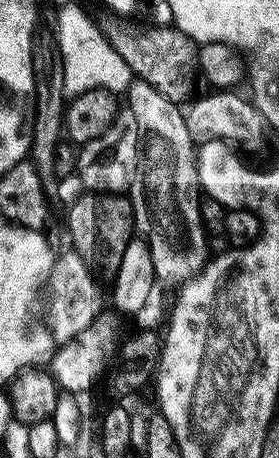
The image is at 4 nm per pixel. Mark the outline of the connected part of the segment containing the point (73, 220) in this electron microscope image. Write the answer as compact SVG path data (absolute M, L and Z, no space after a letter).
M81 192L81 195L74 200L69 206L69 238L73 241L72 249L84 260L86 265L92 268L94 271L99 272L102 270L103 273L108 274L108 276L113 276L117 273L120 268L120 261L123 260L124 250L127 248L128 244L135 237L135 223L133 221L133 205L129 203L128 197L124 193L120 194L98 194L96 192Z

